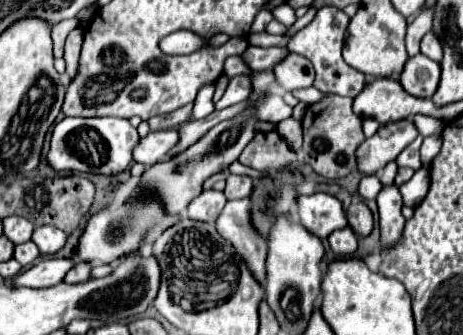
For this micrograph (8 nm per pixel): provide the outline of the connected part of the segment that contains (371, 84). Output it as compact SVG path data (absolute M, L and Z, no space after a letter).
M371 78L363 92L353 100L353 110L361 118L375 118L379 124L397 122L415 114L429 114L435 118L447 118L447 110L437 108L431 100L415 98L403 90L393 78Z

